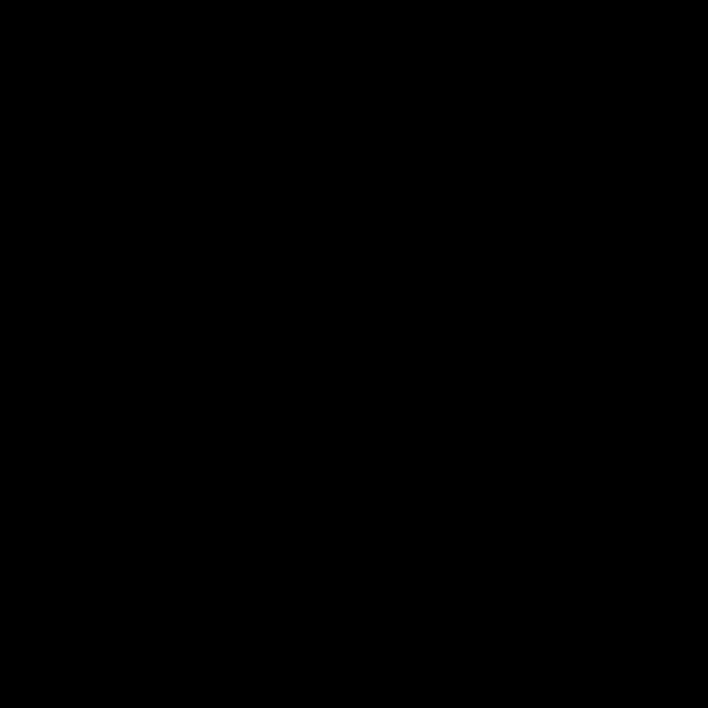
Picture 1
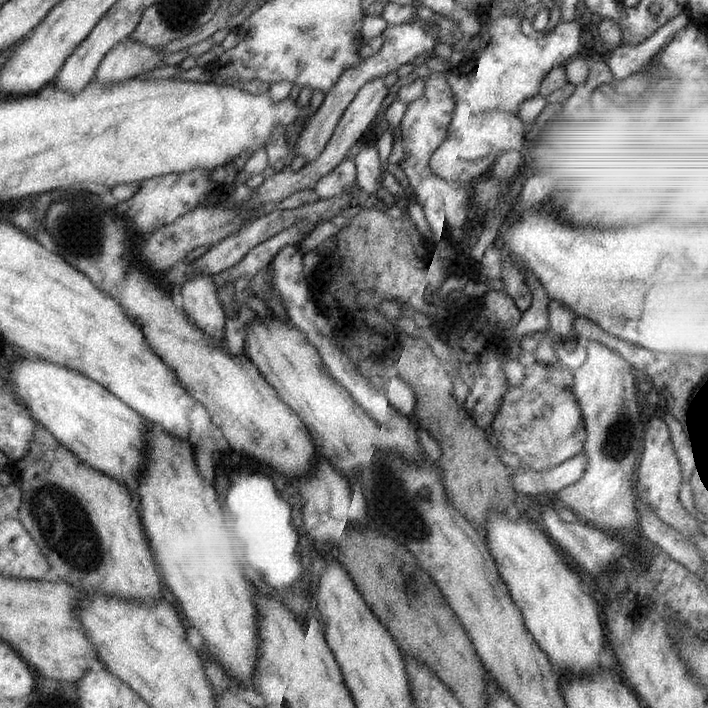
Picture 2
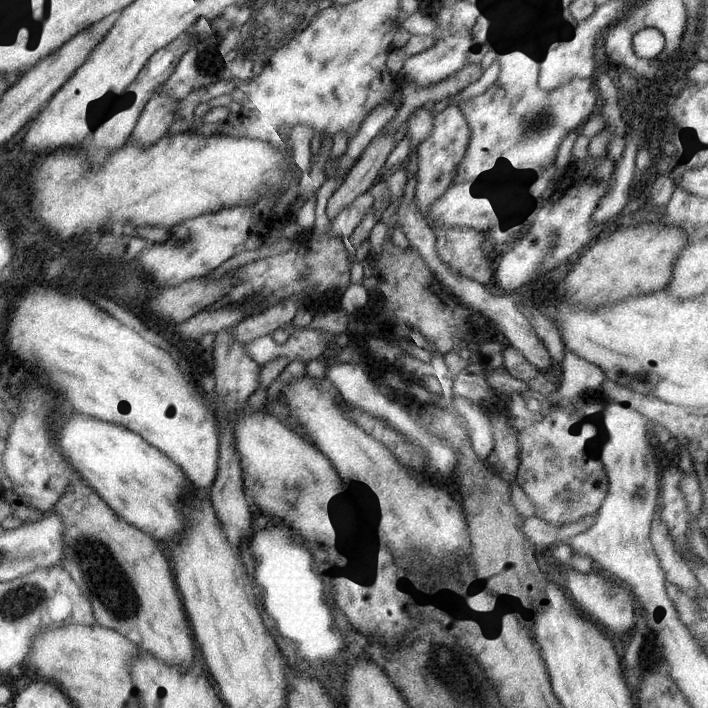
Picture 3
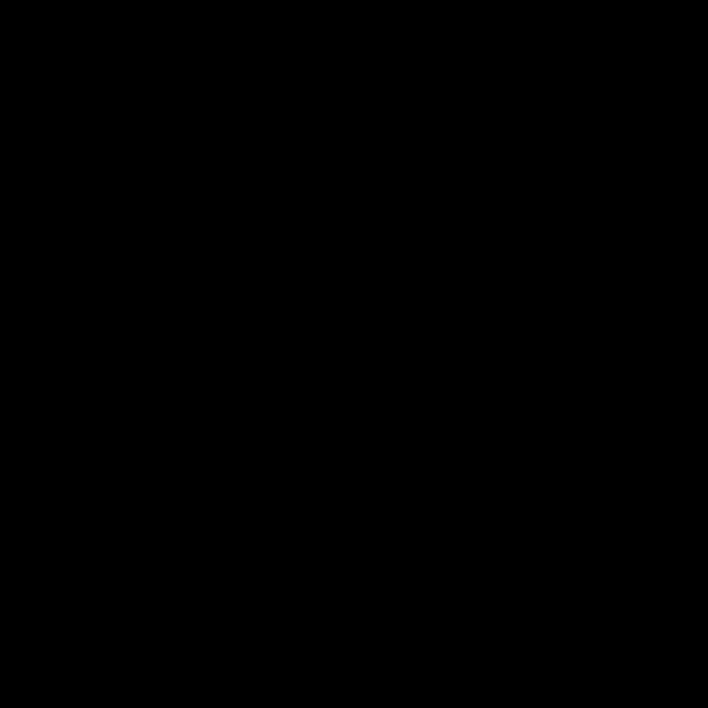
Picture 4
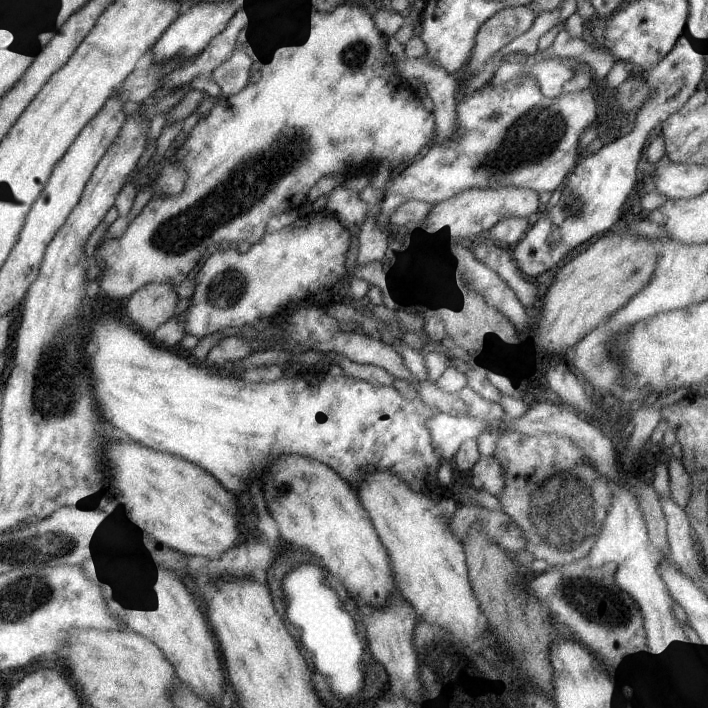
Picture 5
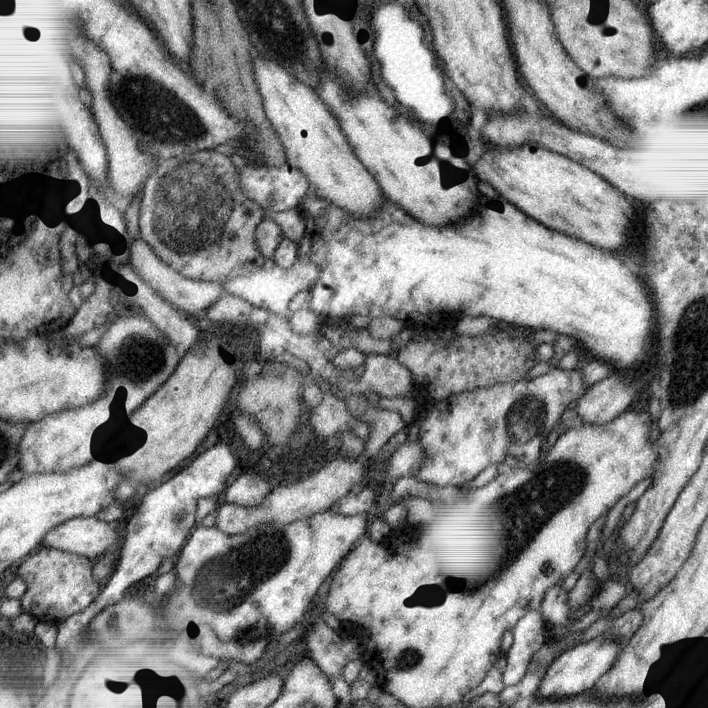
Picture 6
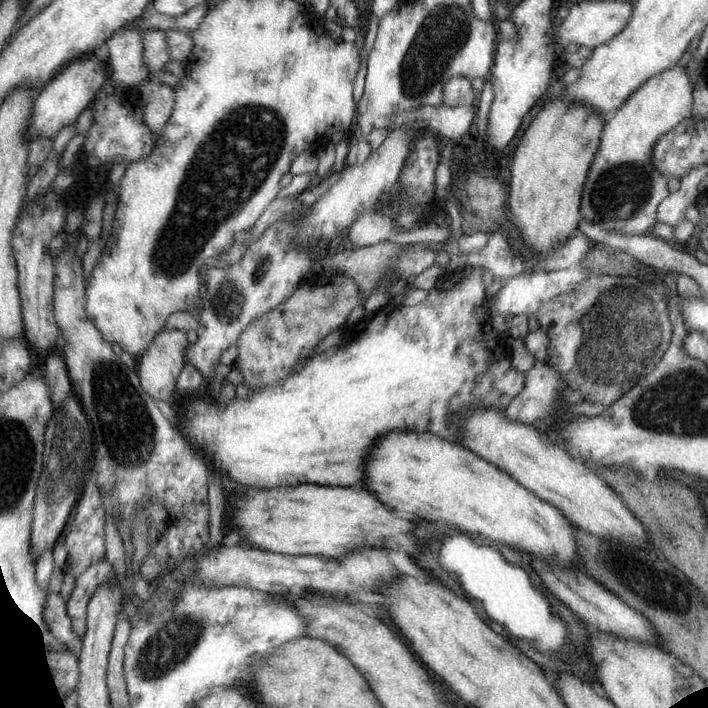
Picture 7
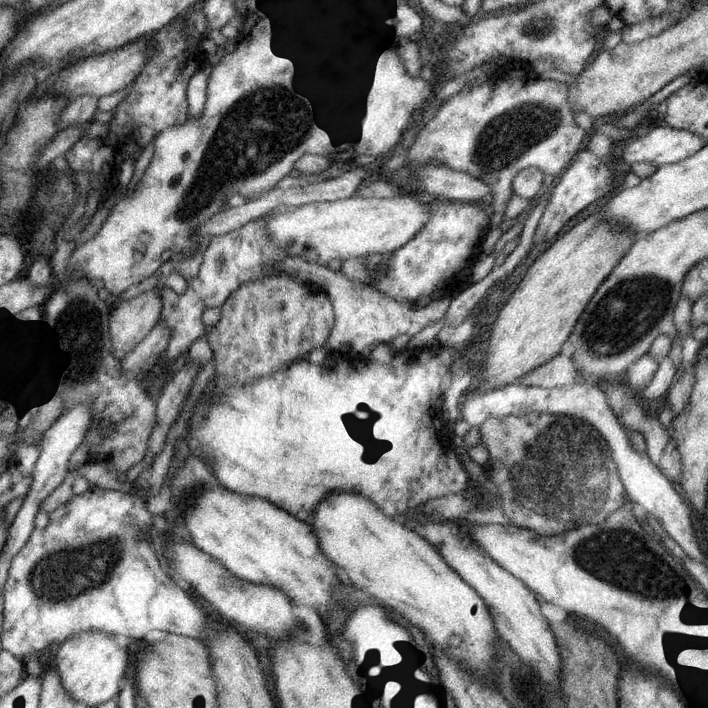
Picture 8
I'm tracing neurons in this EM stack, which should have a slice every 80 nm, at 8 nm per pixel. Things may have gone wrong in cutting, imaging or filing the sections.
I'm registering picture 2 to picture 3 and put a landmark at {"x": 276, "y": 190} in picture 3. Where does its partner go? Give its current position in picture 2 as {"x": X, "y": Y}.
{"x": 238, "y": 142}

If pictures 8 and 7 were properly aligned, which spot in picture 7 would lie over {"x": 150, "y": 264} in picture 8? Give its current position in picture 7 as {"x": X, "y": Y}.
{"x": 154, "y": 319}

